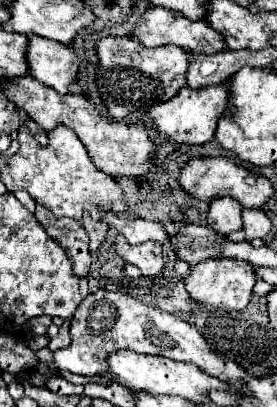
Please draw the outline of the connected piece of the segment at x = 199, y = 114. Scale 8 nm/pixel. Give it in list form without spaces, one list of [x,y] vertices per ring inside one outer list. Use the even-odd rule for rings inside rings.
[[[184,86],[174,98],[168,102],[156,104],[154,108],[148,110],[150,122],[154,130],[176,144],[204,144],[214,138],[216,122],[222,116],[224,108],[228,106],[228,90],[224,86],[206,86],[200,90],[192,90]]]

